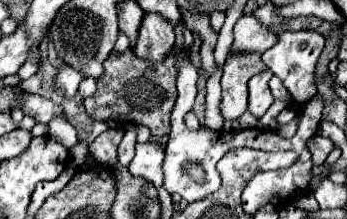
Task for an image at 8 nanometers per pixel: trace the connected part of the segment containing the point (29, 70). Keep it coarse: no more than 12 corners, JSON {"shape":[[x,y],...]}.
{"shape":[[41,51],[28,58],[17,73],[21,81],[38,71]]}

